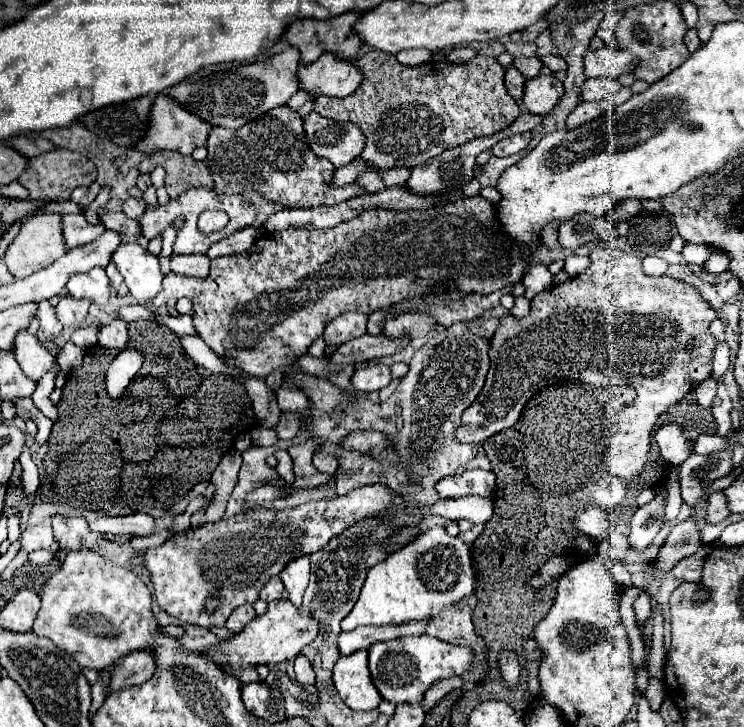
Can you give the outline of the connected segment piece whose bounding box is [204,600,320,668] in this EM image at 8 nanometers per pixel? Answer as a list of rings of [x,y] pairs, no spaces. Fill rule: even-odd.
[[[276,600],[276,602],[270,602],[266,614],[256,616],[244,628],[244,632],[236,634],[230,640],[220,642],[216,648],[204,652],[204,656],[212,658],[220,668],[226,668],[226,666],[246,668],[248,664],[250,666],[278,664],[278,662],[296,658],[300,650],[318,636],[318,632],[320,632],[320,624],[314,616],[310,616],[310,612],[306,612],[304,608],[296,608],[288,600]]]

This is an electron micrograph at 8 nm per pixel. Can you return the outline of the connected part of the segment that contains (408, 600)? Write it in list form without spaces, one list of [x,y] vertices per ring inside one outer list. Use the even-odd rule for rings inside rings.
[[[434,526],[368,570],[358,602],[342,620],[342,630],[350,632],[364,624],[400,626],[410,620],[430,620],[452,602],[472,594],[474,584],[476,570],[470,548],[460,538],[448,536],[446,528]]]

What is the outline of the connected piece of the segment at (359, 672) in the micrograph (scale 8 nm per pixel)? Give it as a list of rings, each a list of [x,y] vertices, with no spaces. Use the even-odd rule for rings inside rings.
[[[364,650],[354,652],[350,656],[342,656],[334,666],[332,682],[344,704],[352,710],[376,710],[382,702],[382,696],[370,680],[368,654]]]

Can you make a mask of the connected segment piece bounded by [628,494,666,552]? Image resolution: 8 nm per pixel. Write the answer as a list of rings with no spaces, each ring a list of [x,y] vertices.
[[[656,494],[650,504],[638,508],[638,512],[632,516],[632,522],[630,522],[628,536],[630,548],[634,548],[636,552],[644,552],[652,544],[654,536],[662,528],[664,506],[666,506],[666,500],[660,500],[660,496]]]

